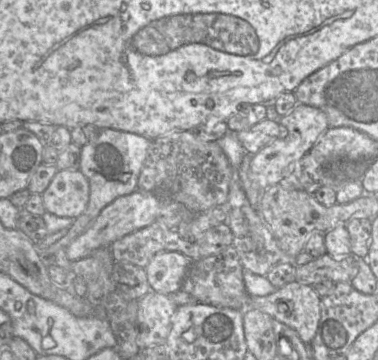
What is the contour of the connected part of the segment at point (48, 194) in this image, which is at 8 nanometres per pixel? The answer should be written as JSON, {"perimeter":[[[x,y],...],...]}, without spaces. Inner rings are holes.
{"perimeter":[[[79,169],[57,170],[41,197],[46,212],[76,219],[85,211],[89,193],[89,181]]]}

